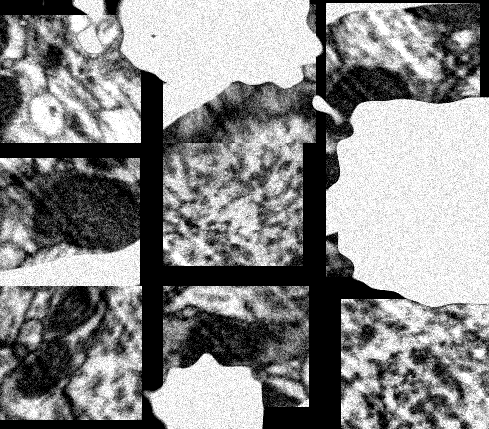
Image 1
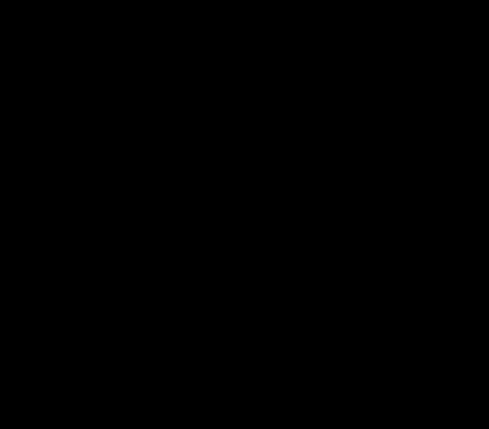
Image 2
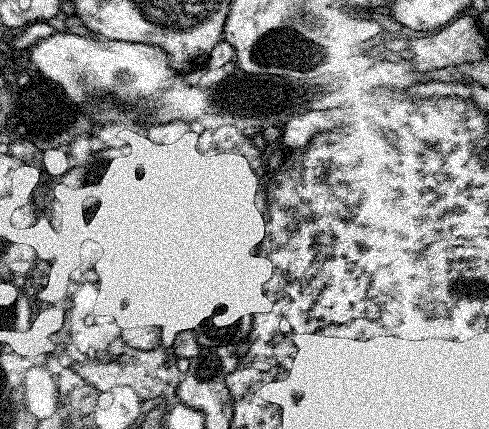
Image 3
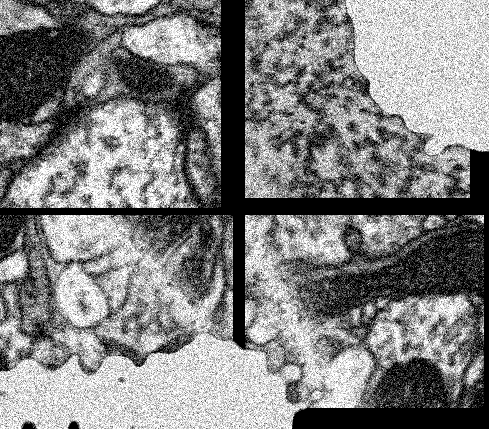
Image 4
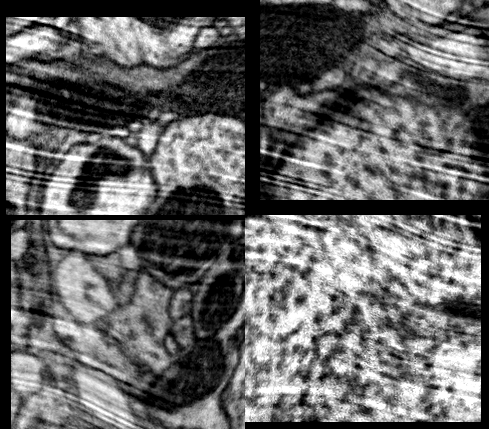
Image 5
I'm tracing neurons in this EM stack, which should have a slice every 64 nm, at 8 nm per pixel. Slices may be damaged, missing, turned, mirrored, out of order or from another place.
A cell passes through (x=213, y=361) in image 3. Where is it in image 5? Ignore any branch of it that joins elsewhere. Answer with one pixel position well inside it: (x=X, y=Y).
(x=191, y=398)

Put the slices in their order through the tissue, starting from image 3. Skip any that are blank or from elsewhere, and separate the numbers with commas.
3, 1, 5, 4

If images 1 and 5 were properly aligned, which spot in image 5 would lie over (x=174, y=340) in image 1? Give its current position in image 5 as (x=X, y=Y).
(x=19, y=90)

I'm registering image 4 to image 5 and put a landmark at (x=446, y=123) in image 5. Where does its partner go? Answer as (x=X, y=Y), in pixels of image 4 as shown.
(x=156, y=108)

